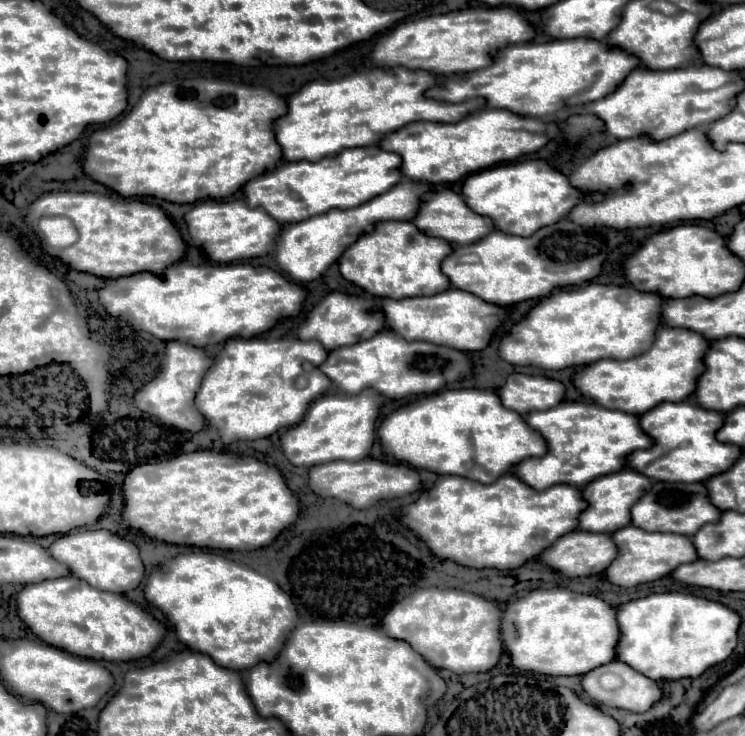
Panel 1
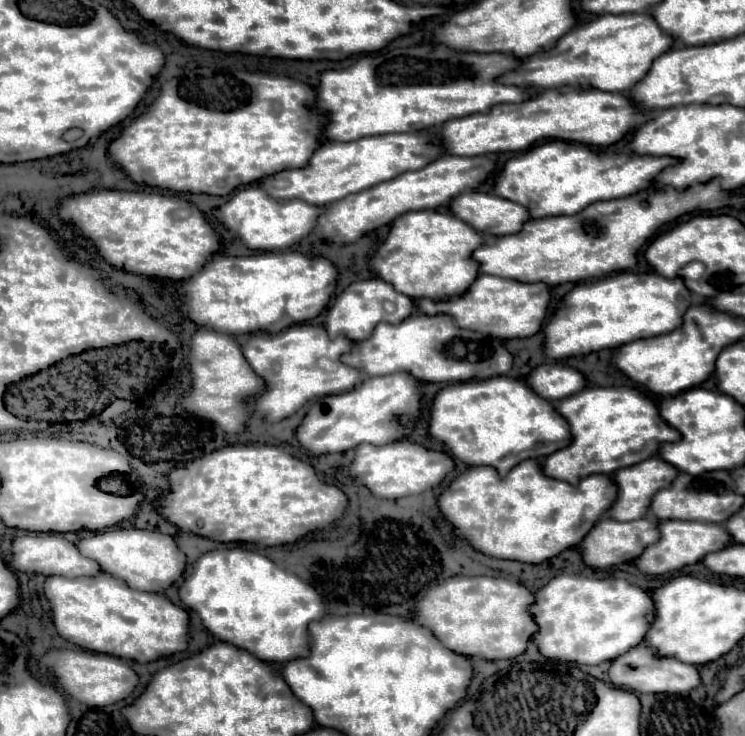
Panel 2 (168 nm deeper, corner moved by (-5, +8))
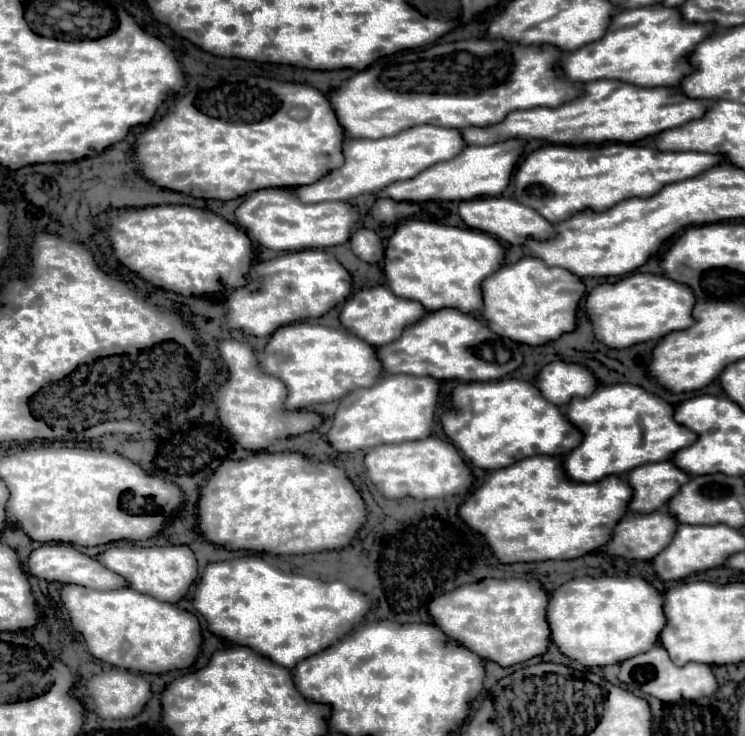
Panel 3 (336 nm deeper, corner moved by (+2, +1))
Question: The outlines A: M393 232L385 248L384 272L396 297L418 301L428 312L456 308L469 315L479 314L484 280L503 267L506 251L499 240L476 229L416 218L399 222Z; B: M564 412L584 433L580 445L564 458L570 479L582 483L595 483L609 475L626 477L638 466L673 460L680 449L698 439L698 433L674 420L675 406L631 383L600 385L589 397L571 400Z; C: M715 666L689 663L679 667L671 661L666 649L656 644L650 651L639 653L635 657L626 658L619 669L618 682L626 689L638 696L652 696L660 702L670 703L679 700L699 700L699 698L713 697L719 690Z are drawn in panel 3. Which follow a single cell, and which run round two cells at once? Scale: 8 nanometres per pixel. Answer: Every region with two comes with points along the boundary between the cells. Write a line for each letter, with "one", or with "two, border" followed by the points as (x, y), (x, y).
A: one
B: one
C: one

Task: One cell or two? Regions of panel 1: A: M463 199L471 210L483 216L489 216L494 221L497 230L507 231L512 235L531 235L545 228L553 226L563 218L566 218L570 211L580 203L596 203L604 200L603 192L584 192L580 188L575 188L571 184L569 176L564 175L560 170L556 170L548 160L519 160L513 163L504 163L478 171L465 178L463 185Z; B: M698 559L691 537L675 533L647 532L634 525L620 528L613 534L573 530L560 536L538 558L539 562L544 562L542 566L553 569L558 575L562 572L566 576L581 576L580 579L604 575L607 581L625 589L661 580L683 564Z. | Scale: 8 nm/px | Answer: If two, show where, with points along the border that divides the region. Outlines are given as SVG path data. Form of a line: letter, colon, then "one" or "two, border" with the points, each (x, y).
A: one
B: two, border (613, 534), (612, 539), (617, 548), (617, 555), (605, 569), (604, 574)

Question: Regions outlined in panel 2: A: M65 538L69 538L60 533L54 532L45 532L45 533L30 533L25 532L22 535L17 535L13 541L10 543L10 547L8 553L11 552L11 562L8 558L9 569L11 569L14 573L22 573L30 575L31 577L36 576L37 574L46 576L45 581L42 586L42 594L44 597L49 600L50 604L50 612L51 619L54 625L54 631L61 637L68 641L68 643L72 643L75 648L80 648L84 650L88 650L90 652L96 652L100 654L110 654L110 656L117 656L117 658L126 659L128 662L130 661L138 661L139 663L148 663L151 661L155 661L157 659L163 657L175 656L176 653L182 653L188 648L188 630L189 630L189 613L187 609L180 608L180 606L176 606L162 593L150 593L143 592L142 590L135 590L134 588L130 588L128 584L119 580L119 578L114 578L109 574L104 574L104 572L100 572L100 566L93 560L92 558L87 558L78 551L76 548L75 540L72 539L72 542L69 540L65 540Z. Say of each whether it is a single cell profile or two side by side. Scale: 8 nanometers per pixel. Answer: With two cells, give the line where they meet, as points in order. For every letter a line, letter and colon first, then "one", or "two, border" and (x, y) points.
A: two, border (100, 573), (76, 577), (54, 574), (47, 577)

